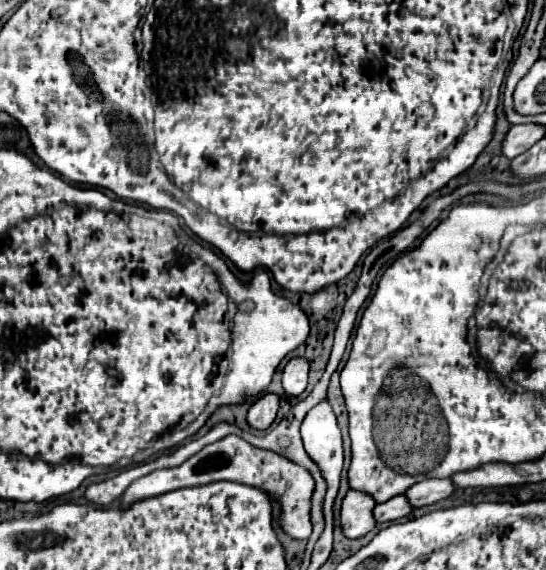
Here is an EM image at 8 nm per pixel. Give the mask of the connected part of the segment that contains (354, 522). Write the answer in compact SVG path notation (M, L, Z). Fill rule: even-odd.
M349 490L343 504L341 504L341 526L347 538L361 538L375 528L373 496L357 490Z

